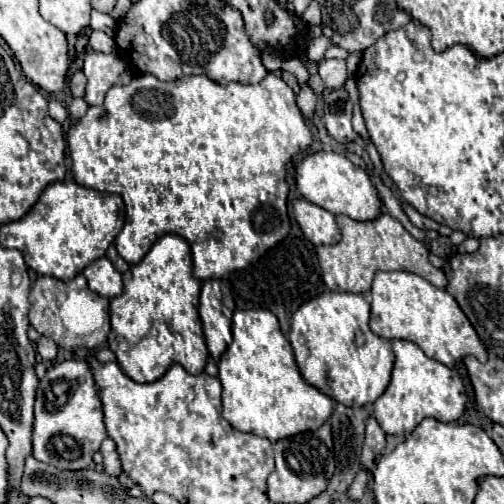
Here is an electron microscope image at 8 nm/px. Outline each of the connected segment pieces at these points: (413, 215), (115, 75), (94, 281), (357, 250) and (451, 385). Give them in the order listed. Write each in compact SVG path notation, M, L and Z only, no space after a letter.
M402 202L402 210L406 212L406 216L410 218L410 222L414 224L414 226L418 226L418 228L422 228L422 230L428 230L428 228L434 228L434 230L438 230L440 234L450 234L452 230L450 228L446 228L446 226L440 226L440 224L436 224L434 220L430 220L428 216L424 216L424 214L420 214L420 212L416 212L416 208L412 208L410 204L406 204L406 202Z
M88 52L84 56L82 72L88 78L84 100L88 106L98 106L104 102L104 96L114 84L128 84L132 80L132 72L120 54L102 54Z
M106 256L92 262L88 268L84 268L82 274L88 280L88 288L92 288L92 292L98 296L112 300L122 292L122 276Z
M388 212L378 214L374 220L352 220L344 214L336 216L338 228L342 232L342 240L334 246L318 246L318 262L322 268L322 280L330 290L336 292L354 292L368 294L372 286L372 278L378 270L406 270L422 276L430 284L438 288L446 288L446 274L434 268L428 260L428 250L422 242L418 242L412 234L404 230L404 226L392 218Z
M394 340L394 370L386 392L374 402L374 418L386 434L410 434L424 418L454 422L462 416L466 404L464 384L458 372L438 360L428 358L414 342Z

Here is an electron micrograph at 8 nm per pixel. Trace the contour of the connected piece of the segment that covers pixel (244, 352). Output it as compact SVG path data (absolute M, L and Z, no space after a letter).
M240 310L234 312L232 320L232 344L222 352L218 360L218 378L222 382L222 416L240 432L250 432L256 436L264 436L270 442L278 442L282 438L316 430L320 428L332 414L332 400L306 384L300 376L298 366L294 362L294 352L286 336L278 326L278 318L268 310Z

